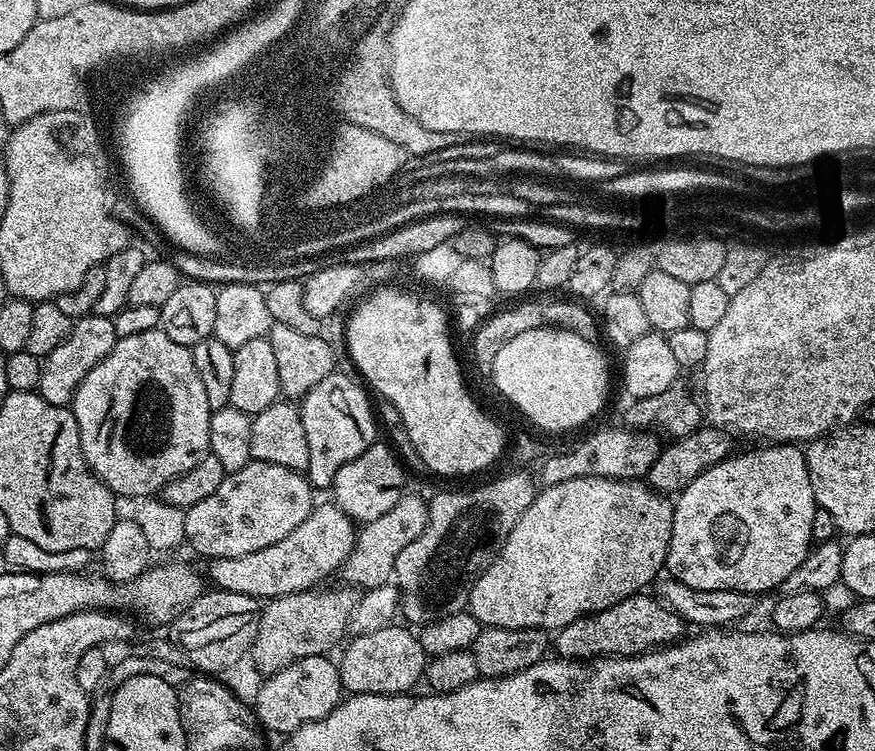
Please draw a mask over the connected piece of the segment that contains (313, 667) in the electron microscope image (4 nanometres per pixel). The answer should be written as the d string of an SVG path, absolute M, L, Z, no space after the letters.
M327 655L302 658L290 666L275 672L261 683L258 698L254 701L254 713L261 725L265 724L272 732L291 734L303 724L318 722L326 718L342 699L340 670L335 659Z

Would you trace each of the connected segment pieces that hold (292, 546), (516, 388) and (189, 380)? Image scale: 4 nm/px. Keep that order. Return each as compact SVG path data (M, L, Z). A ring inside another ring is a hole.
M317 503L306 522L294 526L286 538L274 542L274 546L262 546L254 554L242 554L238 558L209 559L207 579L213 589L234 594L246 594L255 600L267 602L277 596L289 596L317 587L319 580L339 573L346 562L358 535L357 525L335 503Z
M564 328L528 330L506 343L490 375L496 388L525 416L548 432L564 432L600 412L608 396L608 364L587 336Z
M160 328L146 330L142 334L130 334L129 336L119 337L114 350L110 350L110 354L106 359L98 362L98 366L94 366L94 370L90 370L90 374L86 374L86 378L78 386L76 395L72 398L70 407L78 422L84 461L88 464L90 471L117 497L155 497L157 493L164 489L166 482L172 480L173 476L180 476L186 470L198 466L200 459L209 455L208 435L210 434L210 418L214 409L206 402L206 389L202 387L202 382L198 379L198 370L194 370L194 358L192 357L191 347L174 342L174 338L170 338Z

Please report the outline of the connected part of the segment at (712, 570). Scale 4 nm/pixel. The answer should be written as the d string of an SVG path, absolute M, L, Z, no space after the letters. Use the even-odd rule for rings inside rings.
M769 443L767 446L756 446L753 452L740 452L729 455L727 460L720 460L714 466L710 466L690 486L686 486L684 491L675 497L672 509L672 529L670 530L670 546L668 547L668 563L666 572L671 579L684 583L686 586L693 587L694 590L716 591L734 590L760 594L768 592L771 588L779 589L784 579L789 578L799 564L808 556L813 547L812 527L814 526L814 514L818 511L816 495L810 482L808 473L808 458L803 451L800 452L795 443L777 444Z

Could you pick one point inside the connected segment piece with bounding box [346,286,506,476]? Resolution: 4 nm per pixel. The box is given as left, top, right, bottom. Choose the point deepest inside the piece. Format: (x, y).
(399, 340)

